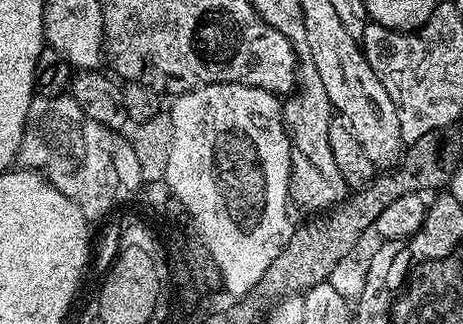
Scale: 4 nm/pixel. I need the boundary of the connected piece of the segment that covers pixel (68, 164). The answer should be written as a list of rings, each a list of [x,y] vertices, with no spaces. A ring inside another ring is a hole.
[[[36,96],[30,104],[18,162],[21,167],[43,174],[54,188],[58,188],[58,192],[70,196],[70,200],[74,200],[74,204],[82,208],[82,212],[89,220],[103,219],[105,206],[108,206],[113,194],[112,164],[108,160],[106,148],[103,147],[103,140],[109,135],[109,131],[94,120],[90,120],[86,112],[82,112],[82,108],[78,108],[78,104],[70,96],[56,98]]]

